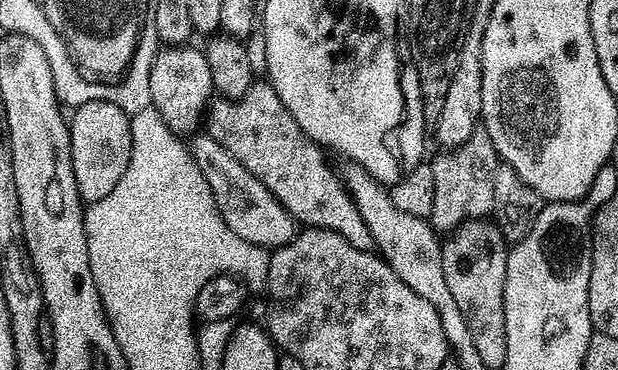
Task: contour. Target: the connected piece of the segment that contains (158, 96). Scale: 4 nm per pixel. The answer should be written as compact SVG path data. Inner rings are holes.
M170 45L159 50L151 65L149 84L152 106L173 131L194 133L199 130L215 94L212 69L208 69L205 50L198 48L197 51L194 45Z

